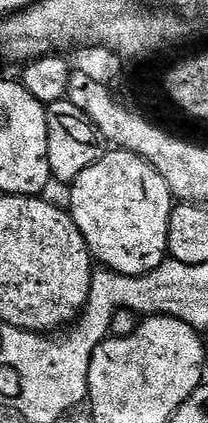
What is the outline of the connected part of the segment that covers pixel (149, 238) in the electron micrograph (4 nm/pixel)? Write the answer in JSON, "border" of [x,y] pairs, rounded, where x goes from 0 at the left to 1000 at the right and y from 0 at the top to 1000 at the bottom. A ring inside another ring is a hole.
{"border":[[[601,374],[591,416],[582,385],[543,376],[524,395],[500,381],[418,390],[346,426],[322,482],[351,534],[399,560],[433,605],[490,634],[620,655],[683,655],[793,615],[808,591],[817,525],[769,518],[697,437],[683,378]]]}

